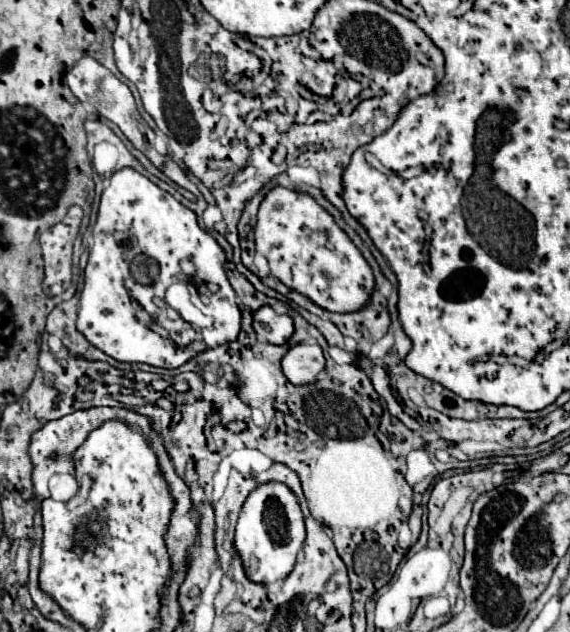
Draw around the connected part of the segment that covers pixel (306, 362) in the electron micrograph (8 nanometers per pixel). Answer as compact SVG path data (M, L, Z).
M298 344L282 360L284 376L292 384L312 384L324 368L326 360L318 344Z

